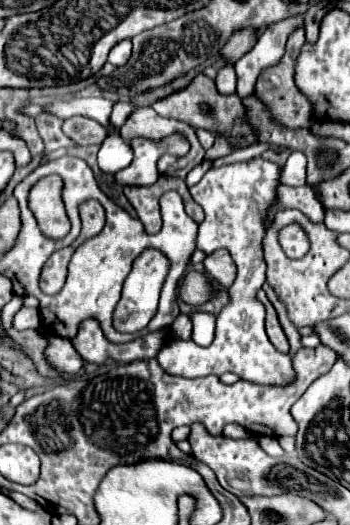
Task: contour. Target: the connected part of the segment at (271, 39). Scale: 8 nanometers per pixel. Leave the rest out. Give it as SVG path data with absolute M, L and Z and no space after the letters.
M287 19L287 23L275 23L275 27L269 27L259 37L255 47L235 63L239 97L245 99L247 95L251 95L259 73L281 61L281 57L285 55L285 43L291 33L291 27L299 27L299 19Z

